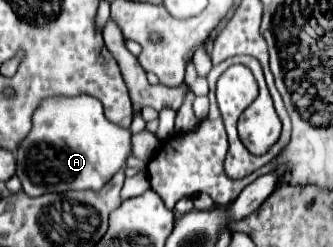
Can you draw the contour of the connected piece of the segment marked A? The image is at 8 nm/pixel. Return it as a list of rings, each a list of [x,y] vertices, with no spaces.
[[[92,96],[44,98],[36,112],[32,114],[32,128],[28,136],[16,148],[16,176],[22,182],[22,190],[28,196],[42,196],[48,192],[68,192],[68,190],[100,190],[126,162],[132,154],[130,130],[120,128],[104,116],[100,100]]]

